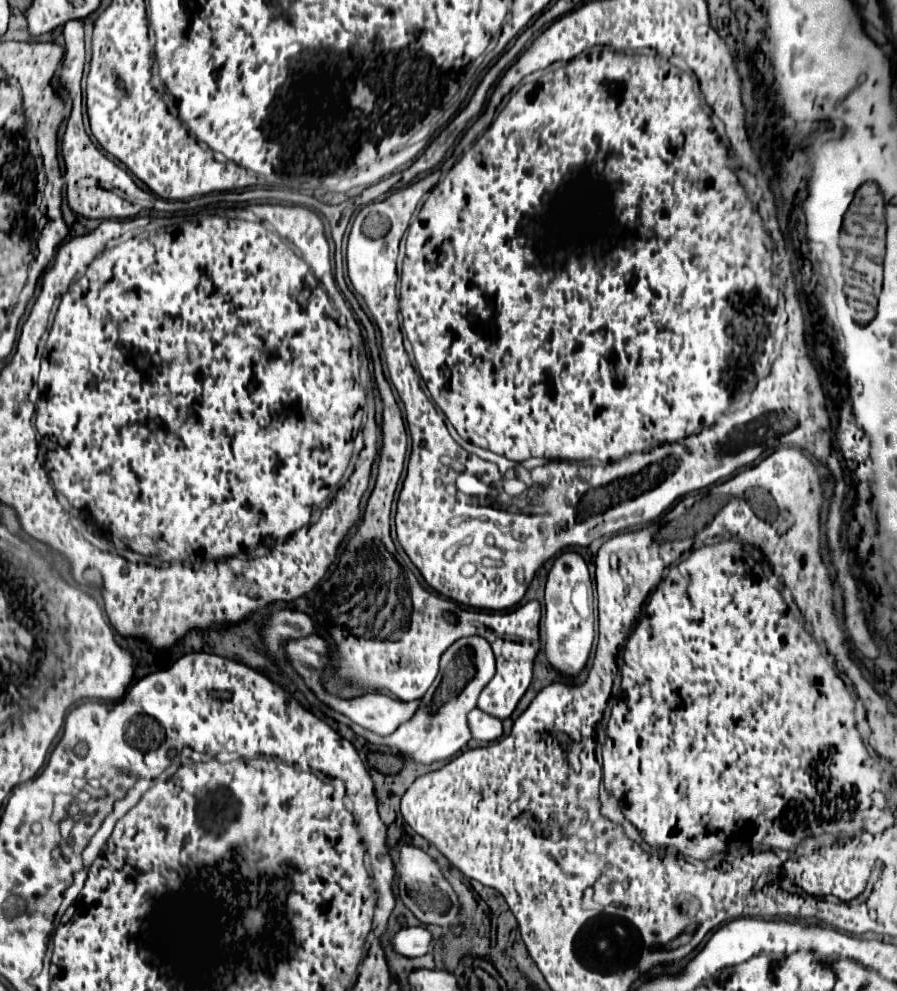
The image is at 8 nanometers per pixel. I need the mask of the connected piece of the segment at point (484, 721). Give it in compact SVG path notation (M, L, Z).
M479 708L469 712L469 726L473 732L473 738L493 742L503 734L503 722L495 716L491 718L487 712L481 712Z

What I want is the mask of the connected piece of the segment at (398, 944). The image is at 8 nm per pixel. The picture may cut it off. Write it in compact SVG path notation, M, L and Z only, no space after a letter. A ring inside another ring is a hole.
M415 926L415 928L403 928L393 936L393 948L407 956L407 958L415 958L415 956L423 956L431 950L431 932L425 926Z

